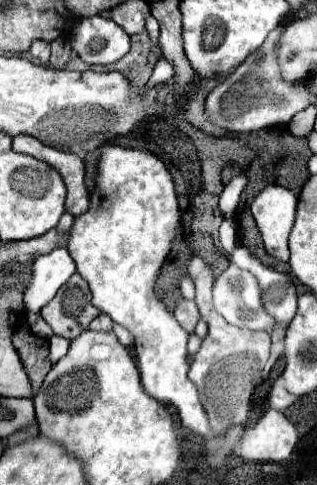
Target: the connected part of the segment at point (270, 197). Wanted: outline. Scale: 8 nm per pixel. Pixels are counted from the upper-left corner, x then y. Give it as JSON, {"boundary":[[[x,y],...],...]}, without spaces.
{"boundary":[[[268,185],[252,203],[252,215],[258,223],[266,251],[280,259],[288,261],[288,235],[296,219],[298,197],[280,185]]]}

